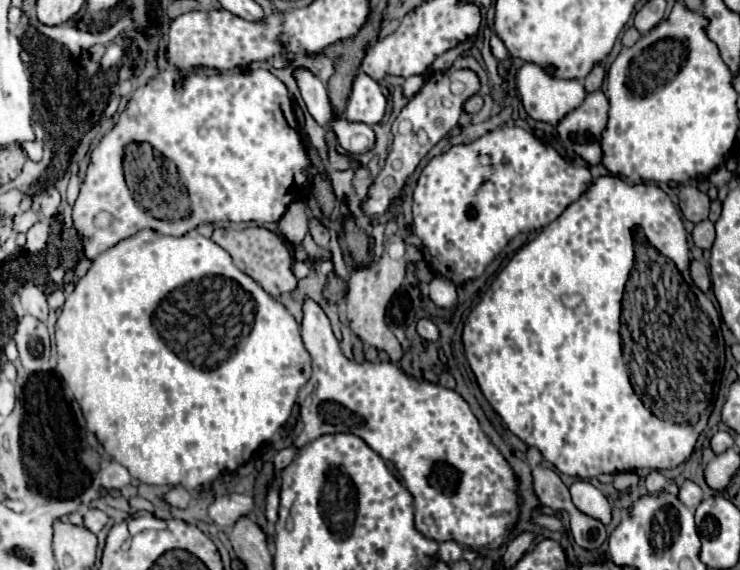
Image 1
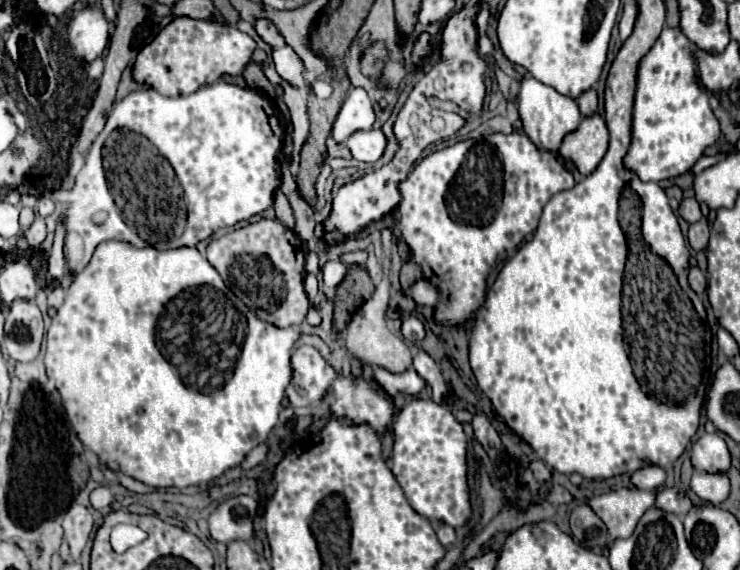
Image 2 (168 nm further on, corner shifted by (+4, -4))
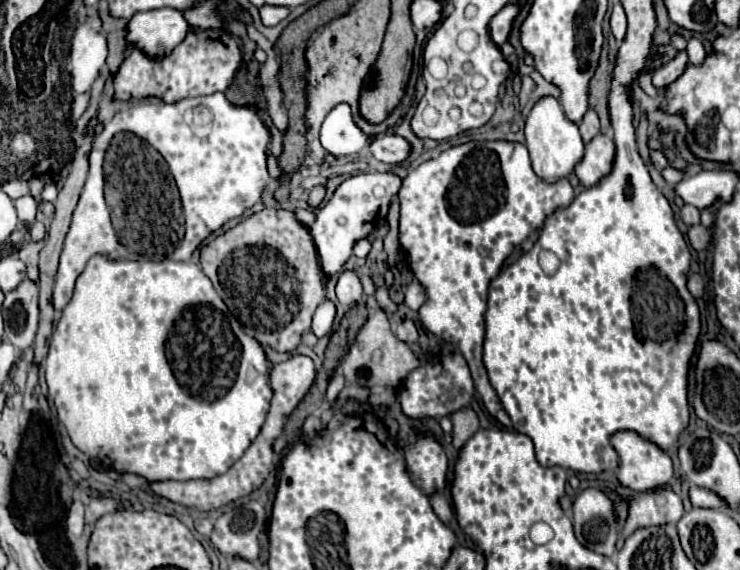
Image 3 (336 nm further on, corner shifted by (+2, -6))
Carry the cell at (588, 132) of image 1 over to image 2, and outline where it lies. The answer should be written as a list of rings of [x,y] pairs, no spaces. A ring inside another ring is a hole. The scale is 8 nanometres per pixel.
[[[596,112],[584,116],[578,128],[564,136],[558,154],[570,158],[582,176],[588,176],[604,158],[608,150],[608,128],[604,118]]]

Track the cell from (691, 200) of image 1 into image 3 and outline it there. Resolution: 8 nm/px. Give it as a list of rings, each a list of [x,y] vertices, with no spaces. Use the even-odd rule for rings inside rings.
[[[684,204],[680,212],[682,212],[682,222],[684,222],[686,226],[694,226],[694,224],[700,222],[700,210],[698,210],[698,208],[694,208],[694,206],[690,206],[690,204]]]

